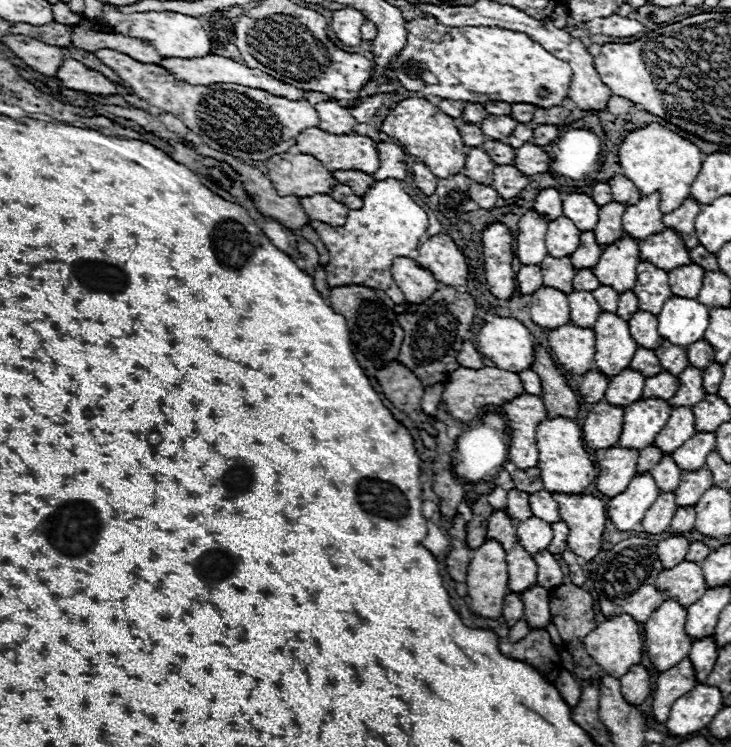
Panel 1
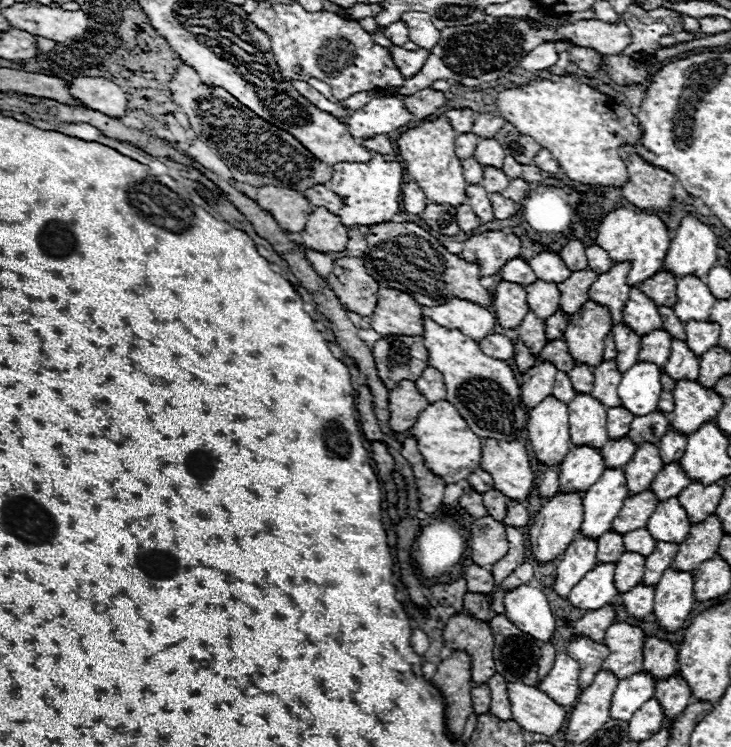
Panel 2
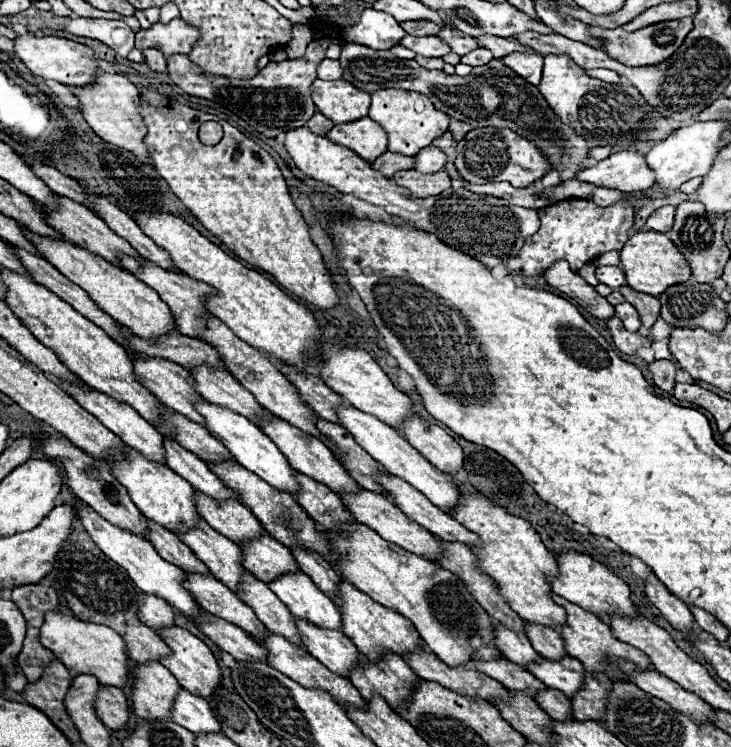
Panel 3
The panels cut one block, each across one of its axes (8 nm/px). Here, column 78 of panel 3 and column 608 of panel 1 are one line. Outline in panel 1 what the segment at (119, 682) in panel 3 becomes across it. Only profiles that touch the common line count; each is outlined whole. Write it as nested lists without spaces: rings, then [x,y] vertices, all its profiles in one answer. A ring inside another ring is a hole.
[[[628,614],[600,622],[586,636],[584,644],[596,664],[614,678],[624,676],[632,666],[640,664],[644,654],[640,626]]]

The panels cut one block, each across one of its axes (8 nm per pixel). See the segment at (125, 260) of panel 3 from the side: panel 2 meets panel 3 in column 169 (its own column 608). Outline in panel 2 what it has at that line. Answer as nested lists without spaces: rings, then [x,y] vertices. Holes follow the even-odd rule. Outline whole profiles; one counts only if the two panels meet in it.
[[[630,262],[614,264],[608,272],[598,276],[598,280],[590,286],[590,300],[608,306],[614,324],[622,320],[622,308],[630,298],[630,286],[626,284],[628,270]]]

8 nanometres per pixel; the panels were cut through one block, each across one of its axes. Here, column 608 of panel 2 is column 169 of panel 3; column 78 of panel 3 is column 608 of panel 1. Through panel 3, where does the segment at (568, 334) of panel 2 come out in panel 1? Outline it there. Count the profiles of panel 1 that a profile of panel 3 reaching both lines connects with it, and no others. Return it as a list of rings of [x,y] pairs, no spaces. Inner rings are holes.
[[[624,236],[602,252],[592,272],[602,286],[612,286],[618,294],[622,294],[634,288],[638,262],[640,262],[638,242]]]

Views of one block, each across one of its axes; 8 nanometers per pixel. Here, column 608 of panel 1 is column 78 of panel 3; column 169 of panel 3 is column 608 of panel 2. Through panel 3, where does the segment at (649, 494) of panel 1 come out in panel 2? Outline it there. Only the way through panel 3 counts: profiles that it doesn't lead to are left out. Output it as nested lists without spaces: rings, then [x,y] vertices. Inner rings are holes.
[[[614,562],[596,564],[596,568],[592,568],[568,594],[570,604],[584,610],[596,610],[610,604],[618,594],[614,584],[614,572]]]

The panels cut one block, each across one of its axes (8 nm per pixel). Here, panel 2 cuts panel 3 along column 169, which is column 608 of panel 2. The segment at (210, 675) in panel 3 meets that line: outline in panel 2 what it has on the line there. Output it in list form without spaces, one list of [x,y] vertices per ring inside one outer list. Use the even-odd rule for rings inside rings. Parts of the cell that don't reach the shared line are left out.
[[[618,622],[608,626],[604,644],[610,648],[610,656],[602,662],[602,668],[612,670],[620,680],[632,676],[644,668],[644,630],[628,624]]]

